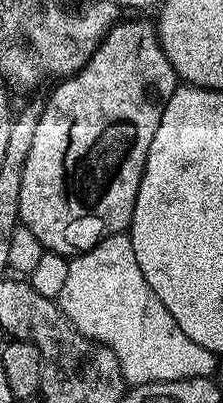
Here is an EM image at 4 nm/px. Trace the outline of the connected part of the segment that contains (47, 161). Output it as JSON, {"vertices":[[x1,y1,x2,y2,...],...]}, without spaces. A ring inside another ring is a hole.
{"vertices":[[127,19,114,24,110,32,103,37,102,43,91,55,91,59,75,75,63,78,50,95,50,100,45,100,42,116,36,125,36,134,32,137,32,149,28,149,28,159,24,161,24,179,20,181,20,209,18,218,21,226,30,231,32,237,47,252,73,257,92,249,100,241,113,235,123,234,129,228,134,216,136,193,140,189,140,181,144,173,144,165,148,157,148,145,152,145,152,137,156,137,156,125,160,125,160,117,164,117,166,102,172,97,175,87,179,86,178,74,172,69,164,49,158,44,158,33,153,22,146,19]]}

